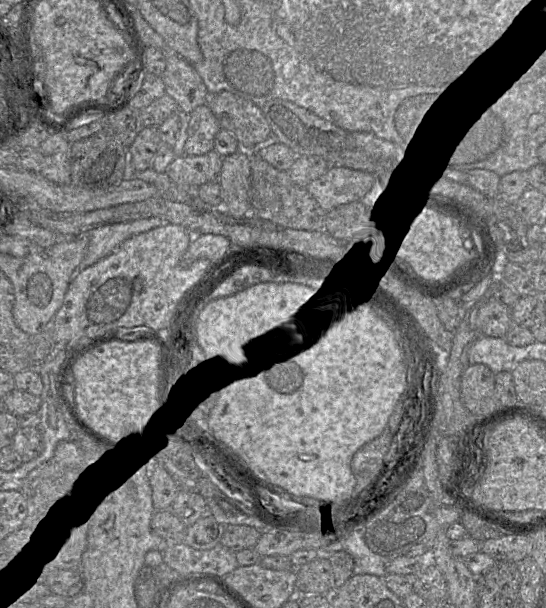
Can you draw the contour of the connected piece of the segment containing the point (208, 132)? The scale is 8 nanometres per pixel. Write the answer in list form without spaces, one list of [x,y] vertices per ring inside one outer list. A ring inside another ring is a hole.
[[[207,104],[198,106],[189,114],[184,154],[199,156],[214,150],[214,139],[222,129]]]

